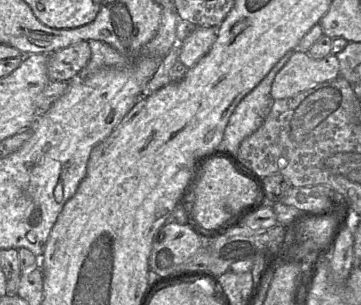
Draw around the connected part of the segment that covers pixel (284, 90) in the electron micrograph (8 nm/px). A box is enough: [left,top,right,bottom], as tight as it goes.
[271,48,339,100]

